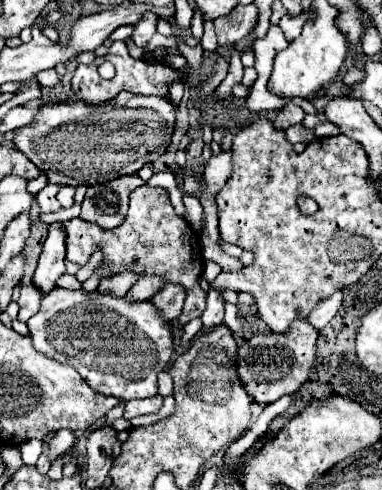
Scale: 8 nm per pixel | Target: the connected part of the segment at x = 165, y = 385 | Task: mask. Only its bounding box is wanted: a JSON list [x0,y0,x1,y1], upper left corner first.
[158,370,172,396]

